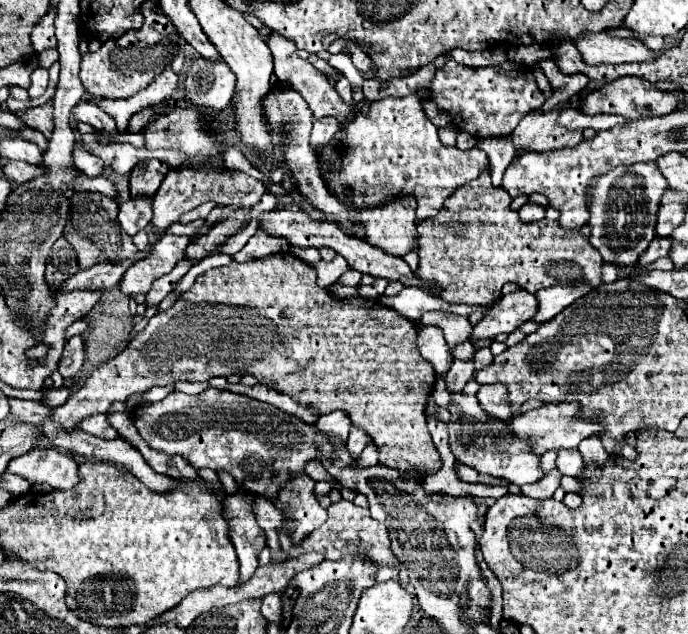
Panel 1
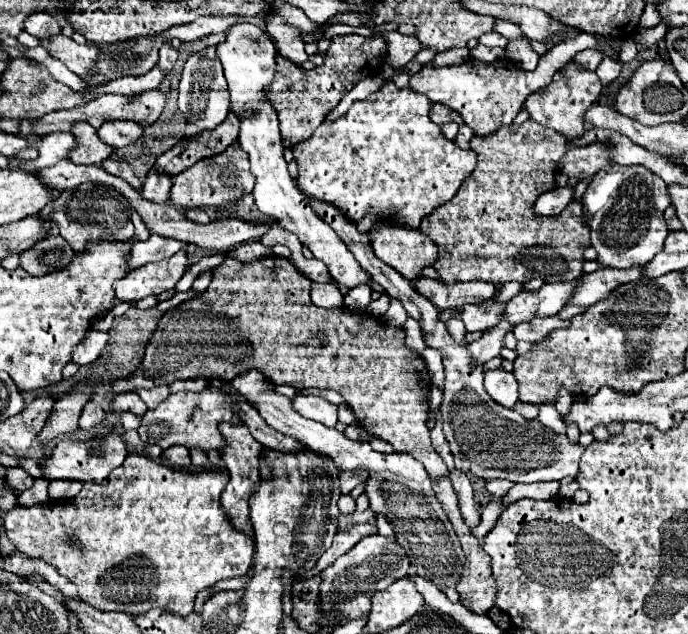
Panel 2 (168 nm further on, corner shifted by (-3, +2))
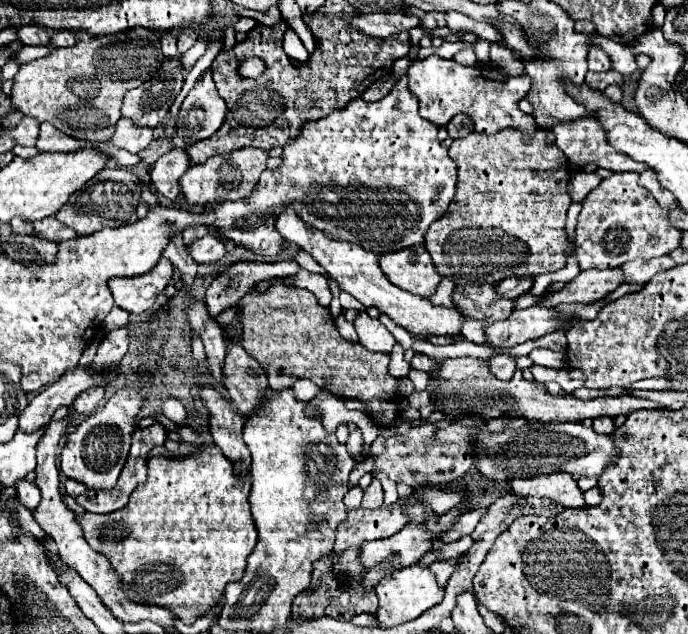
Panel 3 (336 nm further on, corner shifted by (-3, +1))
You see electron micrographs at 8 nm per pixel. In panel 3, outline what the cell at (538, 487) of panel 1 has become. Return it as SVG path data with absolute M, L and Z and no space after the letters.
M477 507L475 511L463 513L461 519L459 519L449 531L445 531L443 541L445 541L445 543L451 543L451 541L461 539L463 535L469 535L469 533L475 529L475 525L479 523L479 519L481 519L485 513L487 513L487 507Z

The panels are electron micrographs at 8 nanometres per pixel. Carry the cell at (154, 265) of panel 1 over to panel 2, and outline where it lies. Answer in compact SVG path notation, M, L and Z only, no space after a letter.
M181 250L163 262L135 268L125 278L113 284L115 296L121 302L133 304L149 294L161 294L173 288L181 280L181 276L185 274L185 264L187 264L187 256L185 250Z

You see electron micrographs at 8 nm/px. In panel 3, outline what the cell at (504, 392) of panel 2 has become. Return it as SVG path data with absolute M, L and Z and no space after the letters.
M495 355L493 359L489 359L489 369L491 373L501 379L501 381L511 381L513 373L515 373L515 359L509 355Z

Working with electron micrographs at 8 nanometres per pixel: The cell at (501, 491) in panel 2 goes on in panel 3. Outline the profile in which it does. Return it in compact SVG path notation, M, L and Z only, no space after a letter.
M567 473L539 475L531 479L513 479L511 493L519 497L543 497L561 503L563 507L583 507L583 493L577 487L577 481Z

